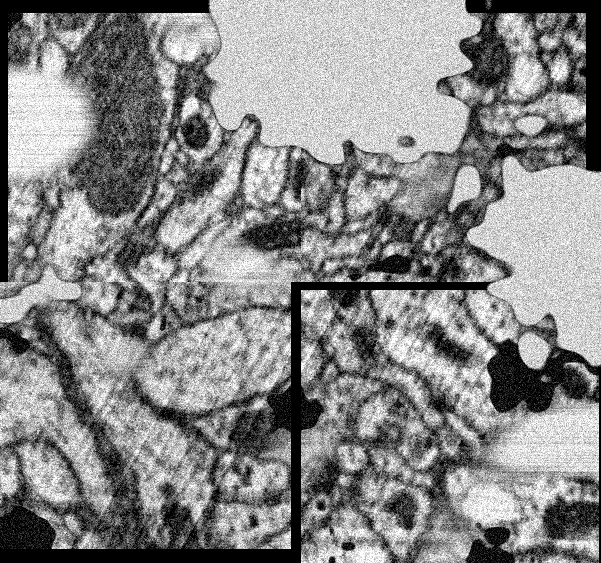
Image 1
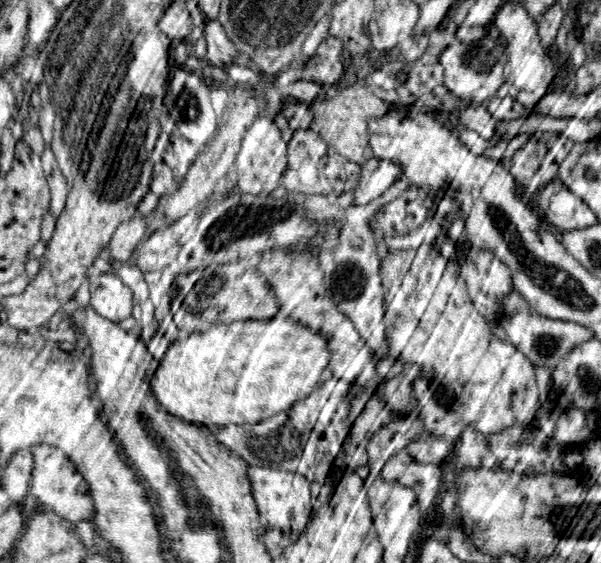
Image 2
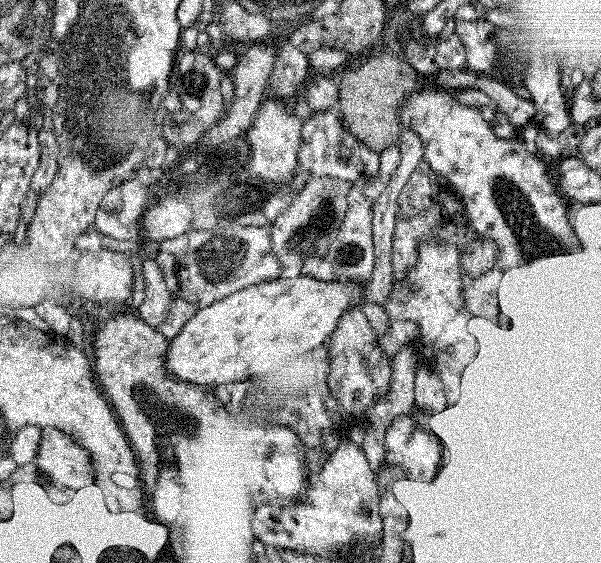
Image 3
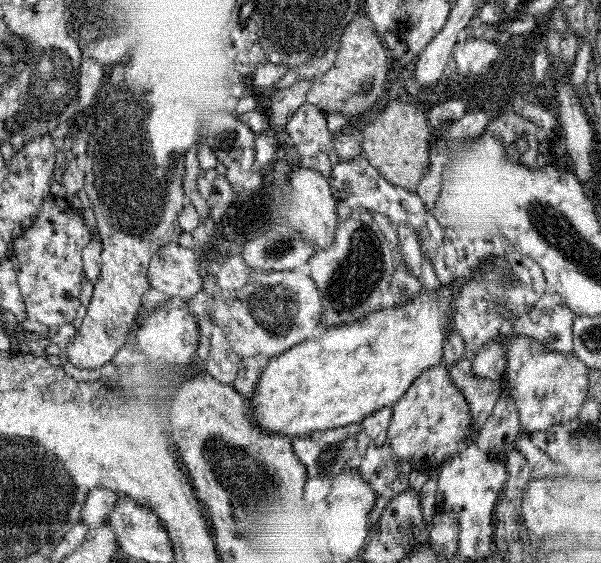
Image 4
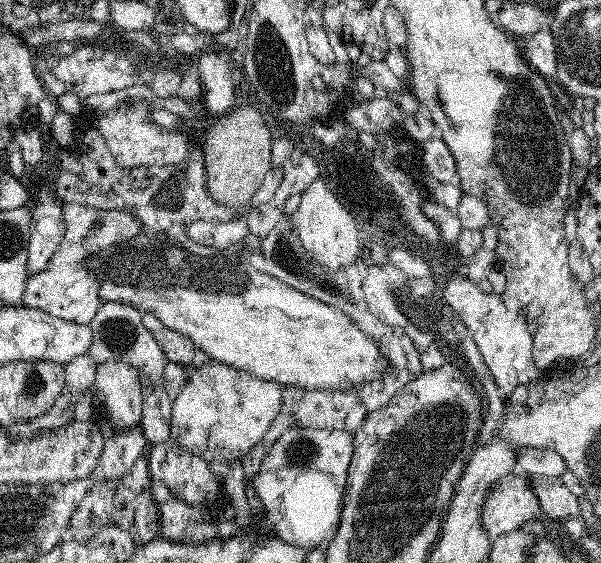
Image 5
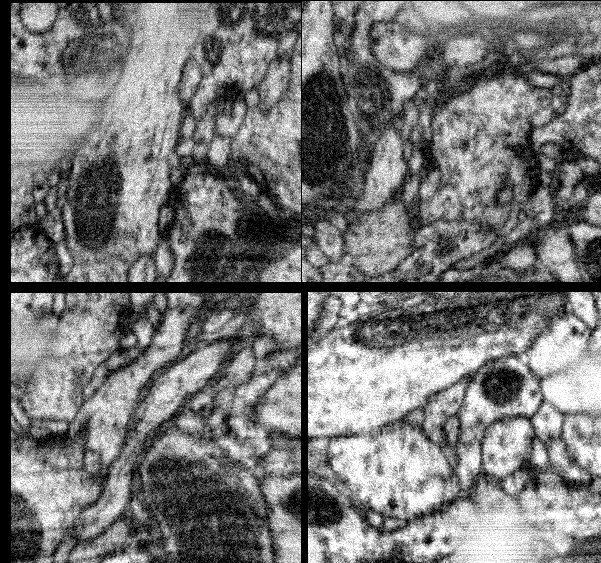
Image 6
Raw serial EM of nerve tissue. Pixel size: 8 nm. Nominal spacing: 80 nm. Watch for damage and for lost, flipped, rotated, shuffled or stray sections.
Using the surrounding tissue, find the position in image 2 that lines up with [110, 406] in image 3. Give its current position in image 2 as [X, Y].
[114, 431]

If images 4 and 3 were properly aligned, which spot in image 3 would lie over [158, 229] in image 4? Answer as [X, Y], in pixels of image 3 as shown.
[119, 166]

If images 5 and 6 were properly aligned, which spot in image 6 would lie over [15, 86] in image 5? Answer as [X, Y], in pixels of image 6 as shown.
[581, 113]

